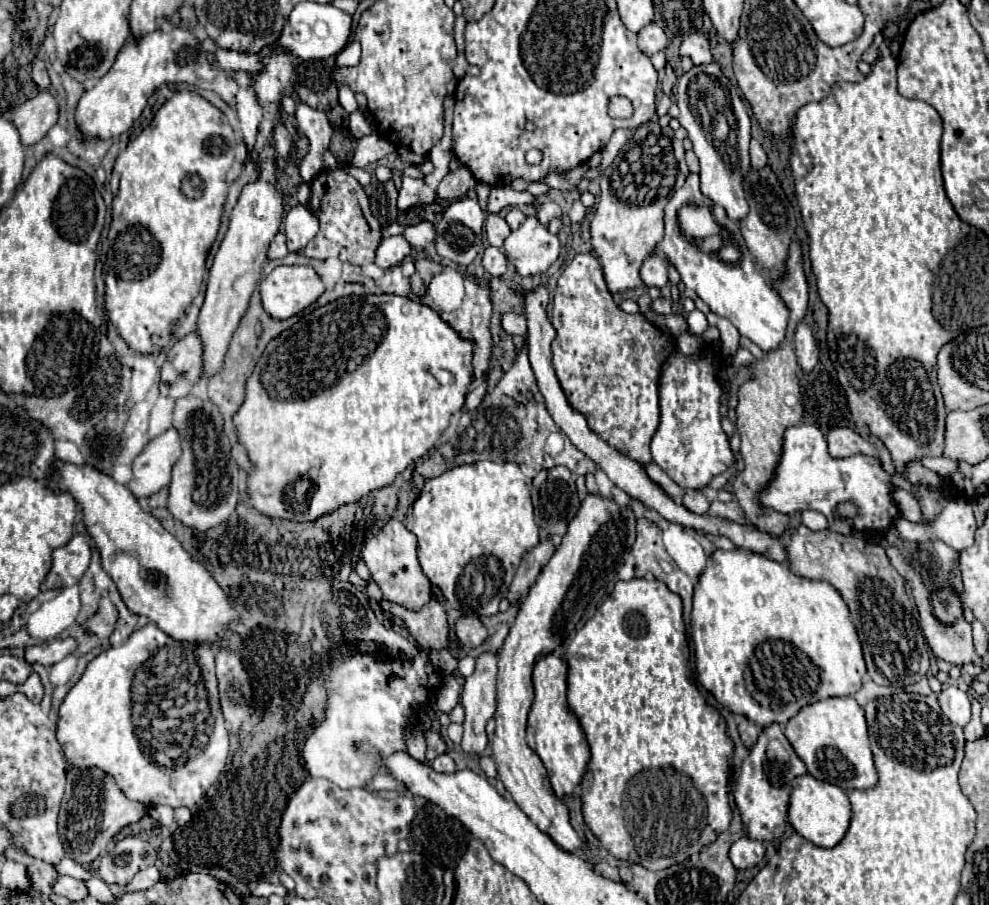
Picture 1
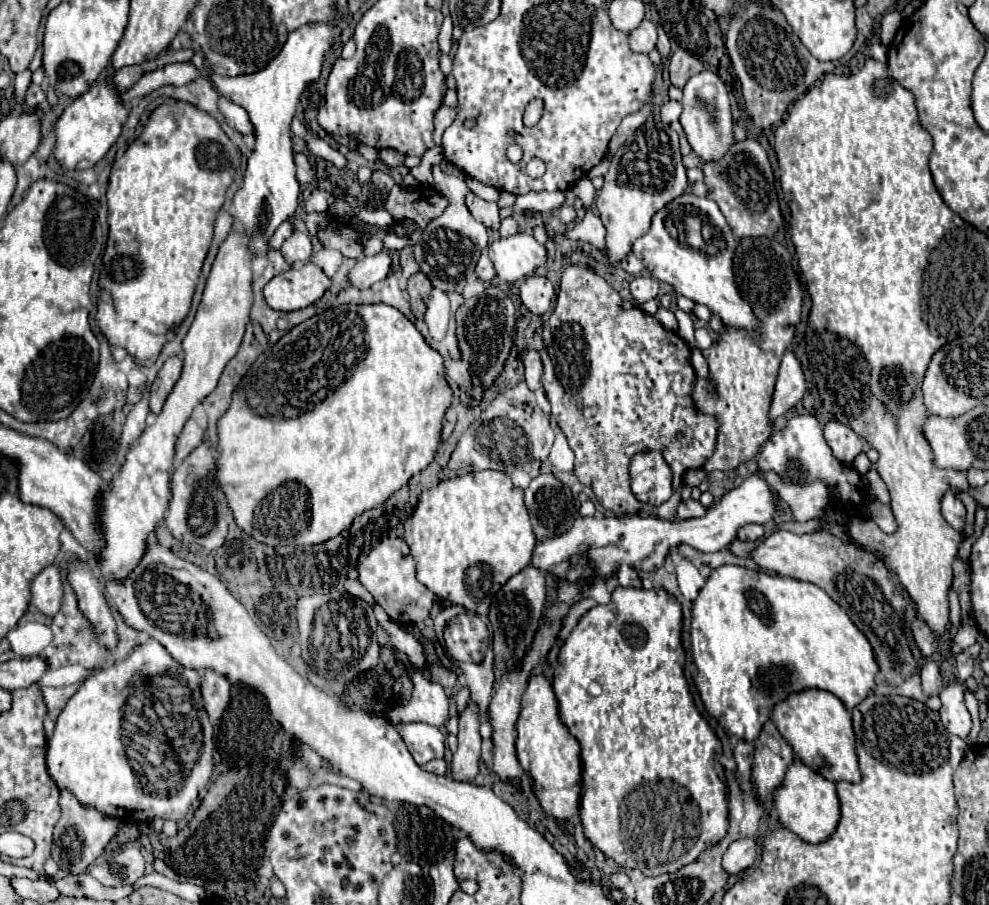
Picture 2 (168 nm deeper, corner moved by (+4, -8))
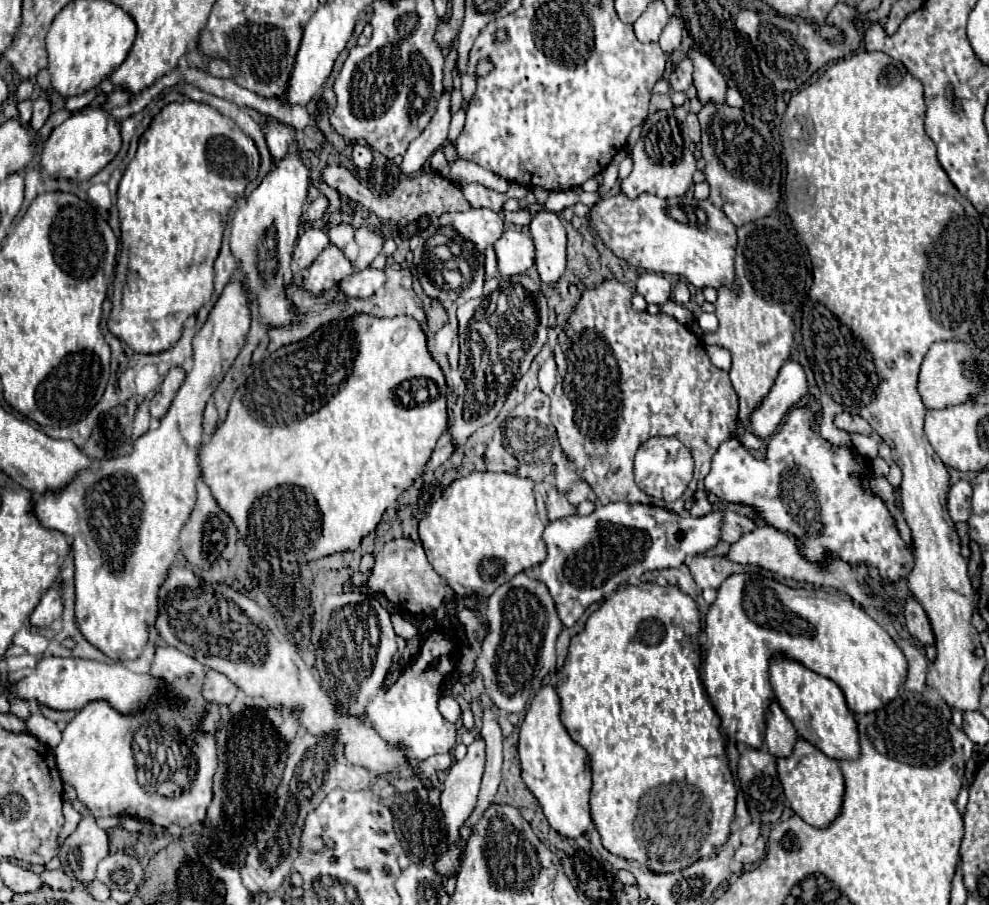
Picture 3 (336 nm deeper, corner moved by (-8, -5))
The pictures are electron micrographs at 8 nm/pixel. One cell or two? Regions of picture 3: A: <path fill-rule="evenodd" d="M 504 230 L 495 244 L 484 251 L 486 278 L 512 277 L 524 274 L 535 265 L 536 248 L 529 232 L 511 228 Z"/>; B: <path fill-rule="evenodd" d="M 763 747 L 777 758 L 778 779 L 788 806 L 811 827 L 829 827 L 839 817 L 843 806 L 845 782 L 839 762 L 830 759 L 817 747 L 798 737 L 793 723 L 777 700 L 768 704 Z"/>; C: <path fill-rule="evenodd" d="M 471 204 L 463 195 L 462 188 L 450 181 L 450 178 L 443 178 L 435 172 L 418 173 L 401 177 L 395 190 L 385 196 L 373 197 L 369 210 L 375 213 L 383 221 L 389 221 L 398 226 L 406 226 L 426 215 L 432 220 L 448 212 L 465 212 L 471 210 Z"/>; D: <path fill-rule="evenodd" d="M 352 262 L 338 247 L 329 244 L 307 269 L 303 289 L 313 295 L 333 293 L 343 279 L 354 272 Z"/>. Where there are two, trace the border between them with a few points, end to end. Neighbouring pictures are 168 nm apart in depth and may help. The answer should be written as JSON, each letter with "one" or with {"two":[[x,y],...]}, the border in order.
{"A":{"two":[[492,245],[496,255],[497,270],[500,275]]},"B":{"two":[[798,737],[791,754],[788,757],[777,758]]},"C":"one","D":"one"}

